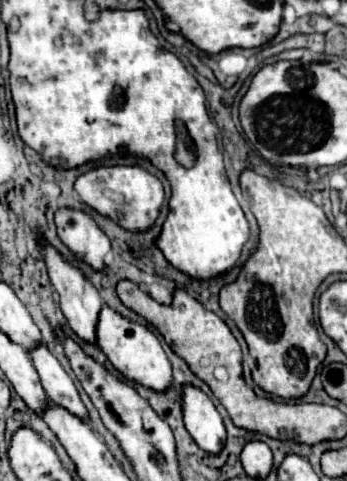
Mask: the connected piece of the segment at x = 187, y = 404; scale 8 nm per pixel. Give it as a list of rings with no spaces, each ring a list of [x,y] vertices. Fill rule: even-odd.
[[[185,384],[181,404],[185,428],[197,446],[205,452],[219,452],[225,444],[225,426],[211,398],[193,384]]]

